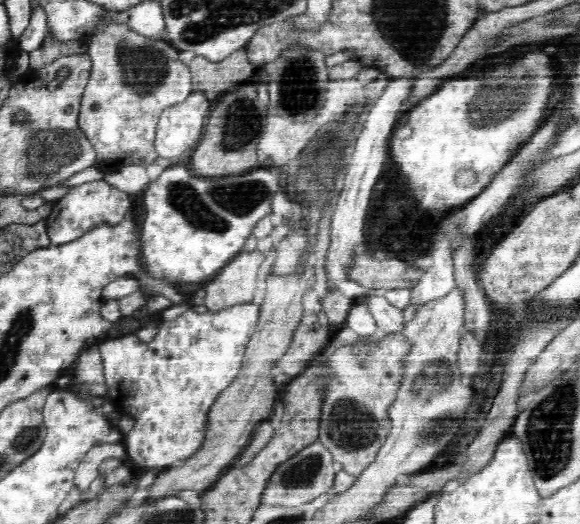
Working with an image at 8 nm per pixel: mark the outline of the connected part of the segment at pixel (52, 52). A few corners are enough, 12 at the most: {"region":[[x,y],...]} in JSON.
{"region":[[51,30],[29,52],[30,68],[39,70],[63,55],[85,54],[79,41],[57,41]]}

